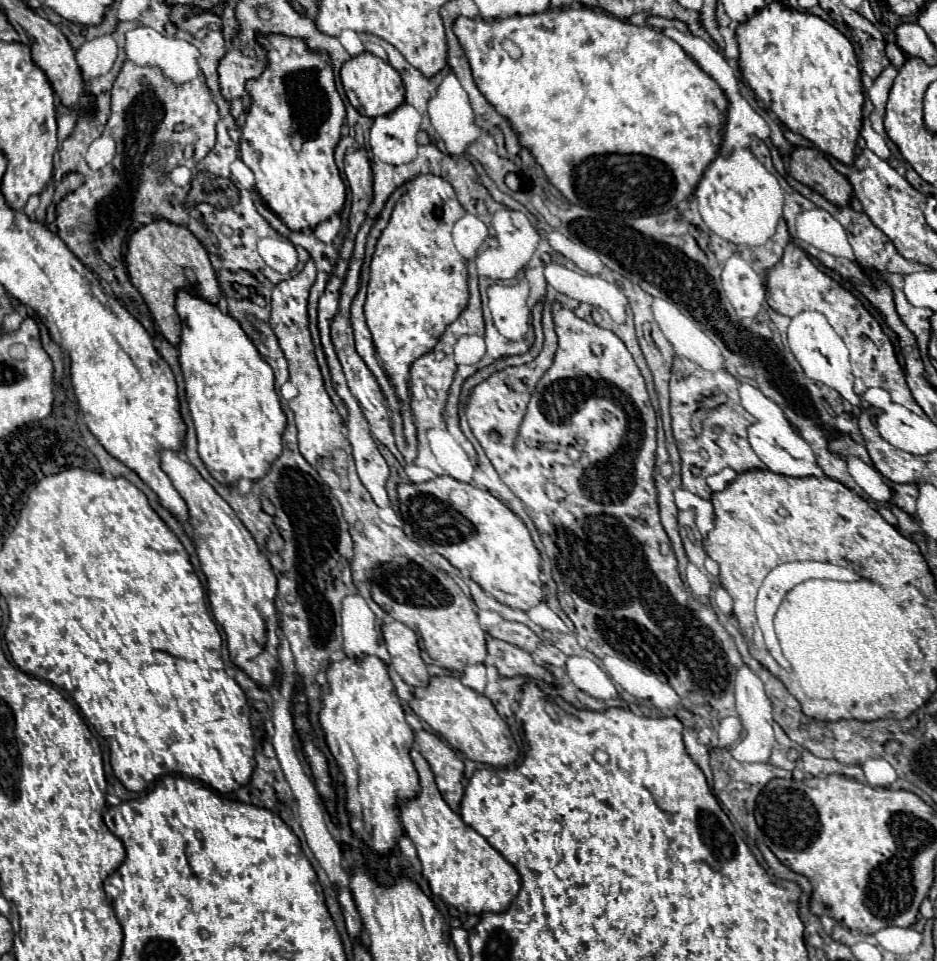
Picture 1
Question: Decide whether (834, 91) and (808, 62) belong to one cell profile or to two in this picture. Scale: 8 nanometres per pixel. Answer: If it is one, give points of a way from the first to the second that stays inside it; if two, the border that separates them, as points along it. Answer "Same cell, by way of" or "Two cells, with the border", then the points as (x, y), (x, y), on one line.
Same cell, by way of (831, 91), (814, 75)

